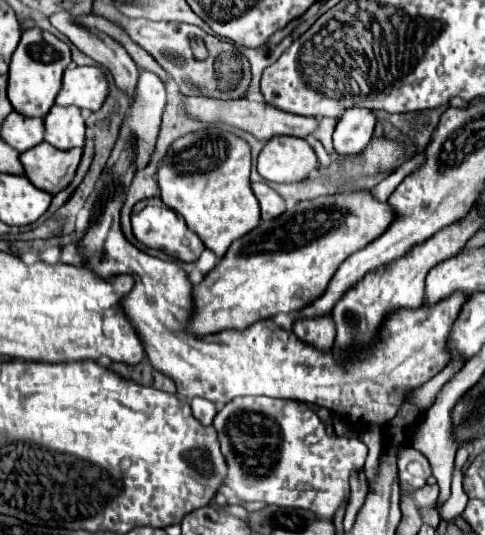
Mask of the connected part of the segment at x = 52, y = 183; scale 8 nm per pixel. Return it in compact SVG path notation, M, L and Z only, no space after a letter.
M42 141L30 151L24 151L20 155L20 161L32 185L56 195L74 179L80 157L82 157L82 149L62 151Z

